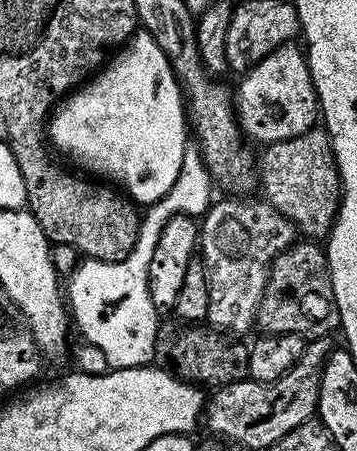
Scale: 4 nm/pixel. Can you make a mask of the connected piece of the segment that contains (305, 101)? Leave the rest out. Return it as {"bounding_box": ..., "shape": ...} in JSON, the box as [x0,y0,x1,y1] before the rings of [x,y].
{"bounding_box":[234,42,318,145],"shape":[[[295,42],[284,44],[283,47],[274,49],[261,63],[250,68],[243,76],[244,79],[234,87],[234,106],[236,119],[240,123],[240,130],[249,140],[252,139],[259,145],[277,143],[298,137],[302,133],[312,130],[318,123],[318,100],[316,87],[312,84],[312,71],[303,50],[296,48]]]}

